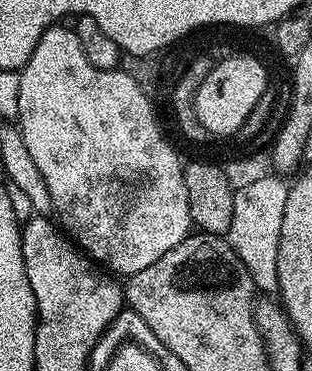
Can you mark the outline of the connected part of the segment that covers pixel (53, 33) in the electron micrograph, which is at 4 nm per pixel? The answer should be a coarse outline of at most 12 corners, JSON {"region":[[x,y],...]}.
{"region":[[42,33],[16,125],[61,229],[129,276],[191,233],[151,95]]}

